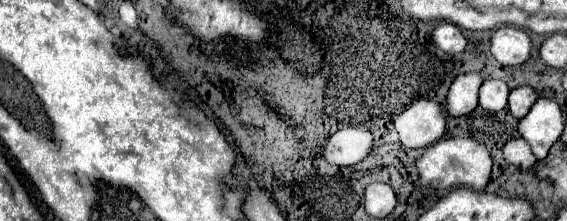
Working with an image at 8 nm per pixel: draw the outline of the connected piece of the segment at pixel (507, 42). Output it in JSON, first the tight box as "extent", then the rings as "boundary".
{"extent":[491,26,531,66],"boundary":[[[501,26],[491,36],[491,54],[503,66],[523,64],[531,54],[529,36],[513,26]]]}

